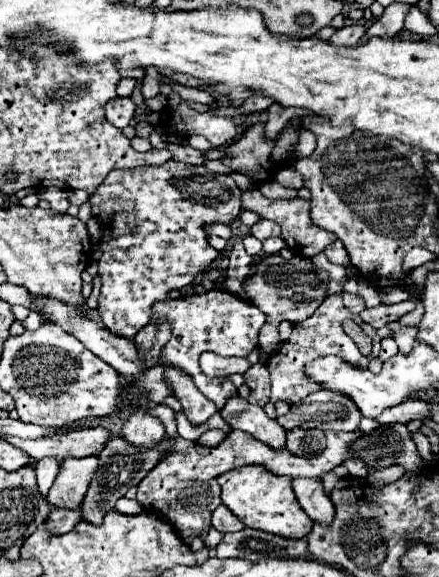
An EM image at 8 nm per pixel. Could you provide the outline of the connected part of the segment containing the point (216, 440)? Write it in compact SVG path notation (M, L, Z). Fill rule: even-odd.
M210 429L204 434L202 434L197 442L203 446L207 447L215 447L219 445L226 437L226 433L224 433L220 429Z

